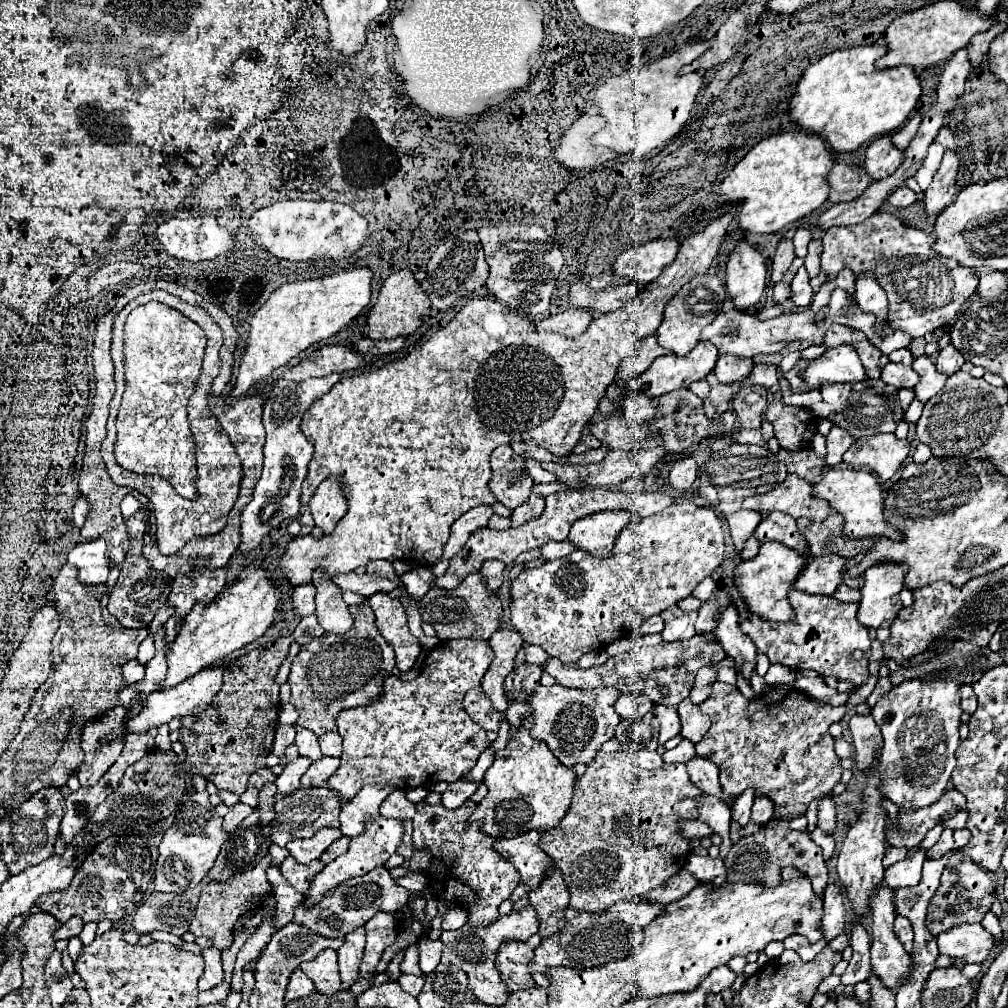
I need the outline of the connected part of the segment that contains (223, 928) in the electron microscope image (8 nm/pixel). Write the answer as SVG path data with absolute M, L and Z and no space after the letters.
M266 854L254 868L232 876L228 882L210 882L202 888L196 918L190 924L190 932L194 936L208 936L214 940L214 946L220 950L228 950L234 942L234 928L240 916L250 910L256 910L262 904L262 898L270 892L272 884L266 878L266 870L270 866L270 856Z

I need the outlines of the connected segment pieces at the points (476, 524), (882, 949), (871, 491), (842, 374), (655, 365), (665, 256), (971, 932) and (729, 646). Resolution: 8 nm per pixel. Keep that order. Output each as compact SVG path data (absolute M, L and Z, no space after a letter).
M476 506L472 510L468 510L466 514L462 514L450 532L448 544L444 546L444 556L438 564L434 564L430 570L434 576L444 576L448 570L448 562L450 558L456 556L456 552L460 552L464 548L464 542L472 536L472 532L480 530L480 528L488 528L488 520L492 516L492 508L490 506Z
M880 886L876 894L870 898L870 908L872 908L872 972L884 982L886 988L894 990L896 986L902 986L904 980L910 976L912 968L912 958L906 954L904 946L900 946L900 940L894 934L894 918L896 918L896 908L892 902L894 890Z
M840 468L840 470L826 470L822 472L822 480L814 484L814 494L830 502L830 506L840 512L846 520L844 536L848 538L864 538L864 536L888 536L892 540L904 540L904 534L890 526L884 518L884 490L878 478L870 470L854 470L854 468Z
M838 346L828 348L824 354L804 368L802 380L812 388L820 386L822 382L862 382L868 380L862 368L862 362L852 350L852 346Z
M698 342L698 346L686 356L670 354L670 356L656 358L644 374L640 374L638 378L630 380L628 384L624 384L624 386L612 384L608 388L608 392L606 392L606 396L608 398L616 398L616 396L620 396L622 388L630 388L630 390L634 390L638 394L646 394L646 396L662 396L662 394L668 394L668 392L672 392L676 388L686 388L686 386L690 386L696 380L704 380L714 370L718 356L720 356L720 352L716 350L716 346L712 346L712 342Z
M658 238L638 248L632 248L632 252L622 252L612 270L614 274L628 278L642 288L660 276L662 268L676 258L678 248L680 242L676 238Z
M962 924L936 938L940 954L964 958L968 964L984 962L990 956L996 938L982 928L982 924Z
M732 606L724 608L722 610L722 618L718 622L720 622L718 628L716 628L718 642L722 644L724 652L730 658L734 658L736 668L746 678L746 682L750 682L750 676L752 676L752 672L756 668L758 650L756 650L754 642L750 642L750 638L742 634L740 616L738 616L736 608L732 608Z

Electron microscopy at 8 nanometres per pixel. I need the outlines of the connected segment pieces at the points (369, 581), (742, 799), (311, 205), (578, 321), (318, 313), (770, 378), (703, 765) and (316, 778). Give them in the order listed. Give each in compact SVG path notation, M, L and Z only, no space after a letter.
M338 574L334 576L336 584L342 586L344 590L352 590L352 592L358 592L366 598L370 598L372 594L384 590L384 592L392 592L398 588L398 582L396 580L388 580L388 578L382 578L382 576L376 576L376 574Z
M744 790L744 794L740 794L734 802L732 808L732 820L738 822L740 826L746 826L750 822L750 812L752 812L752 802L756 798L754 790Z
M284 200L254 212L242 232L248 234L262 250L268 250L276 258L310 260L316 256L328 256L338 260L344 256L352 256L352 252L356 252L366 242L368 220L348 204L324 200Z
M566 310L562 314L556 314L556 316L550 316L542 322L536 324L538 330L548 330L548 332L560 332L564 336L580 336L582 332L586 332L586 328L590 326L590 322L594 320L592 312L588 310Z
M354 268L354 270L346 270L346 272L340 272L340 274L330 274L330 276L322 276L322 278L288 282L288 284L280 286L278 290L274 290L270 294L270 298L266 300L266 304L252 318L248 348L246 348L246 354L244 354L242 364L238 368L240 372L238 372L232 396L240 398L240 396L248 394L260 378L270 376L276 368L290 362L294 356L304 352L308 346L312 346L312 344L316 344L324 338L330 338L332 334L340 332L344 326L348 326L368 306L370 282L372 282L372 270L370 268Z
M756 364L754 370L752 370L752 374L748 376L748 382L764 382L764 386L766 386L770 392L774 392L776 396L780 396L778 386L774 386L774 382L778 382L778 380L776 380L776 374L774 374L772 370L774 370L774 368L768 366L768 364Z
M696 756L694 760L690 760L690 762L686 764L686 770L688 770L692 782L694 782L702 792L712 794L712 796L724 800L724 802L732 808L734 798L732 798L732 796L726 796L726 794L722 792L722 786L720 786L720 782L718 782L718 768L716 768L716 764L712 764L712 762L706 760L706 758Z
M322 756L320 760L312 762L312 766L302 776L302 786L322 786L340 766L340 758Z

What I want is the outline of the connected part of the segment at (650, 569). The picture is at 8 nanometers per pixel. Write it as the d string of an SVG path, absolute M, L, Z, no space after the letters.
M672 504L670 508L640 518L622 530L610 556L592 556L586 550L574 550L572 554L550 560L540 568L526 568L510 584L510 616L514 628L520 632L526 644L542 646L550 656L564 664L576 664L582 654L602 650L616 638L622 638L654 614L660 614L682 598L690 596L694 588L724 560L722 524L714 510L696 504Z

